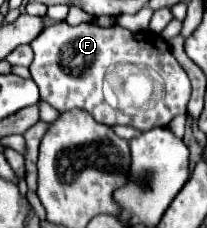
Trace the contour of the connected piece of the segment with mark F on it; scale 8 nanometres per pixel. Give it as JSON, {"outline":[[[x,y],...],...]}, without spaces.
{"outline":[[[66,21],[46,25],[46,29],[30,43],[34,61],[30,65],[32,79],[40,89],[40,99],[58,111],[86,109],[104,125],[130,125],[140,131],[166,127],[176,115],[186,115],[190,99],[190,79],[170,53],[170,45],[152,31],[132,33],[120,25],[100,27],[96,23],[68,25]]]}

